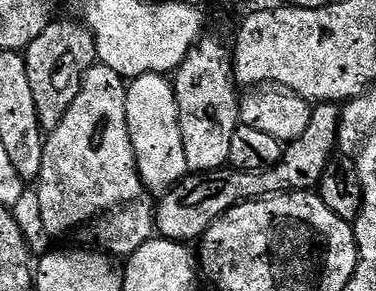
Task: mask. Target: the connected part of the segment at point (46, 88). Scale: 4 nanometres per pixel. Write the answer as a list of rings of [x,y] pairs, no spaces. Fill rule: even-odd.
[[[54,20],[25,51],[27,80],[31,80],[31,93],[35,96],[35,112],[39,114],[42,131],[51,132],[63,124],[67,108],[75,104],[85,73],[97,62],[97,49],[93,33],[80,21],[60,22]]]

